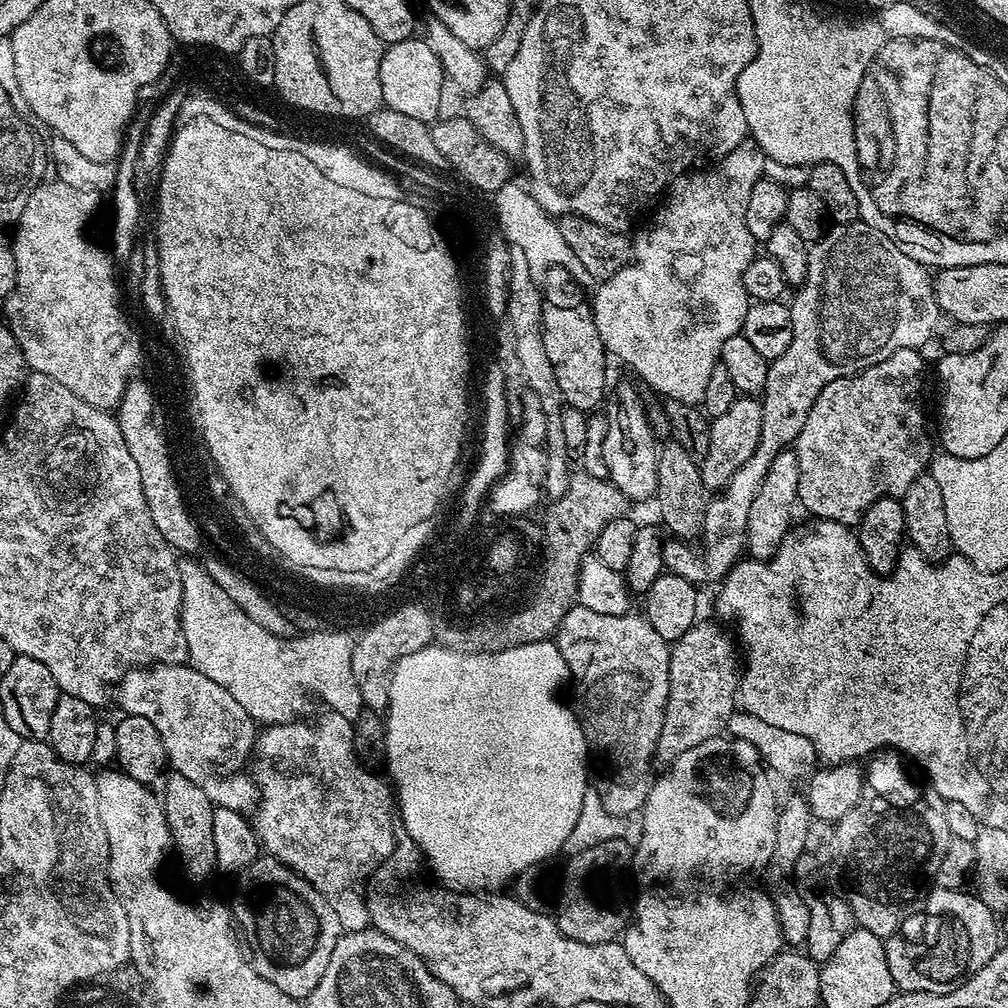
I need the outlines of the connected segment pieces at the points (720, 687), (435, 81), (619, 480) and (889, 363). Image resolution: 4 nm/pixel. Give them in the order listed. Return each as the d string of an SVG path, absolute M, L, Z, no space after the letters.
M701 619L686 631L670 648L670 694L666 702L666 714L662 722L662 734L658 734L655 763L670 766L678 758L687 756L694 746L705 746L715 741L728 727L728 720L738 708L738 652L733 641L720 633L719 623Z
M422 38L387 45L380 67L380 77L383 107L399 110L409 118L418 118L418 122L426 122L429 125L441 115L440 103L444 100L446 77L442 62L438 62L438 54L434 54L434 50L430 50L430 46Z
M635 387L626 390L624 404L606 404L608 430L606 432L606 470L608 479L630 502L636 500L651 501L658 486L658 443L652 437L654 431L649 413L644 413L644 404L640 401L639 391Z
M903 348L894 353L889 360L878 362L874 366L867 368L866 371L860 372L857 376L849 376L847 380L830 382L830 386L826 386L818 394L810 414L806 414L806 426L802 426L794 445L794 451L798 458L798 494L800 495L798 504L801 509L805 508L810 515L817 516L820 519L817 521L831 522L836 526L859 525L861 518L864 517L865 510L871 504L878 502L884 496L903 497L905 490L910 486L910 482L914 482L914 478L925 475L926 469L933 459L931 456L934 440L933 437L932 440L928 437L928 424L924 421L924 412L920 409L919 404L920 383L924 380L924 360L920 355L921 353L915 348Z

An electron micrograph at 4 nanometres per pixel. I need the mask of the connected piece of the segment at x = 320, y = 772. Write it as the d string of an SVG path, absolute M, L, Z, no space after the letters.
M325 711L323 715L318 717L313 724L300 724L304 722L270 724L259 733L254 749L256 755L254 760L254 779L256 785L260 787L260 802L256 805L254 813L254 827L263 851L269 856L276 857L287 868L294 870L302 879L312 884L314 890L318 890L322 894L322 898L330 904L335 914L338 914L344 932L360 932L363 928L369 927L370 924L366 899L368 879L374 874L374 870L378 870L378 866L382 866L382 862L386 862L386 858L390 858L390 854L396 849L396 829L398 824L394 819L394 792L385 781L384 785L374 773L367 772L360 765L360 760L356 757L356 732L352 729L354 727L353 721L347 720L346 717L337 712Z

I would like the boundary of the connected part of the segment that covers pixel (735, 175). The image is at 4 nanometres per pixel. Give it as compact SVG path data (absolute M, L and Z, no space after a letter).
M741 146L726 154L721 160L709 163L703 170L693 170L683 176L673 180L667 193L666 201L668 205L656 216L656 225L648 228L640 237L635 237L632 246L632 263L626 265L618 274L614 274L611 279L603 281L596 292L596 297L591 297L590 307L594 326L598 326L598 334L604 343L605 352L616 356L628 368L633 368L654 391L660 396L669 396L669 401L678 404L699 405L706 394L706 381L710 379L710 370L720 363L720 351L722 346L726 346L726 338L734 338L741 335L744 327L744 319L748 317L748 305L750 297L743 284L743 274L750 266L752 260L758 256L758 241L752 237L749 228L746 226L746 205L750 203L750 190L765 175L764 164L766 157L763 152L752 146Z

